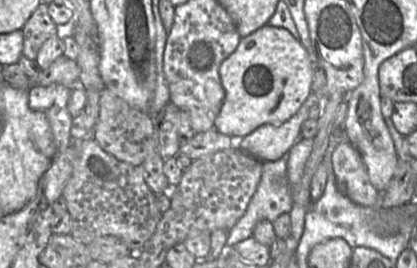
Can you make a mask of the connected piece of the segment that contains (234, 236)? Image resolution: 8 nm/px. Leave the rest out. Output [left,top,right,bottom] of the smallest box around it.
[226,154,293,246]

